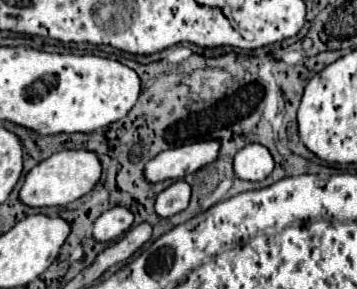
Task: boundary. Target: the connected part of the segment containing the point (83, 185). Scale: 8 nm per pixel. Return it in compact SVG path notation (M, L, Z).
M88 150L56 152L50 158L38 162L26 174L22 188L18 192L18 200L30 208L52 208L52 206L70 204L94 188L94 184L100 178L100 172L102 172L102 166L100 166L100 160L94 152L88 152Z

